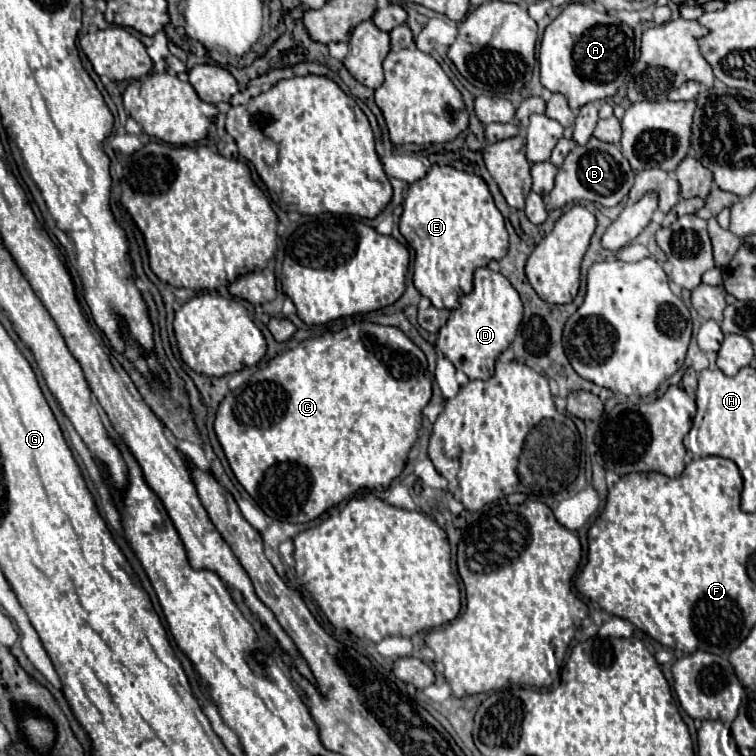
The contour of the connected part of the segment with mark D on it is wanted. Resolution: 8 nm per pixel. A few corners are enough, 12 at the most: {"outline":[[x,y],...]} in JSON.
{"outline":[[482,267],[436,347],[468,379],[490,379],[522,301]]}

